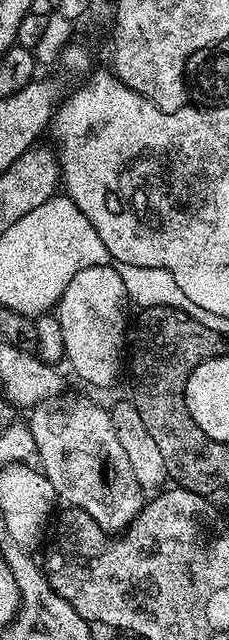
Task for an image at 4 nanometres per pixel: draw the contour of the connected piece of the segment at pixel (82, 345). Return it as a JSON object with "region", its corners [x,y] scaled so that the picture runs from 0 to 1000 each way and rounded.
{"region":[[[406,414],[389,420],[354,420],[319,433],[319,439],[301,439],[301,445],[284,452],[284,458],[258,466],[249,475],[249,503],[266,508],[266,527],[275,528],[275,552],[288,566],[310,566],[310,573],[384,598],[397,605],[485,605],[520,592],[520,578],[541,578],[546,561],[537,567],[537,534],[555,530],[555,480],[563,481],[563,469],[555,453],[546,452],[546,439],[528,439],[528,427],[515,416],[502,414]]]}

